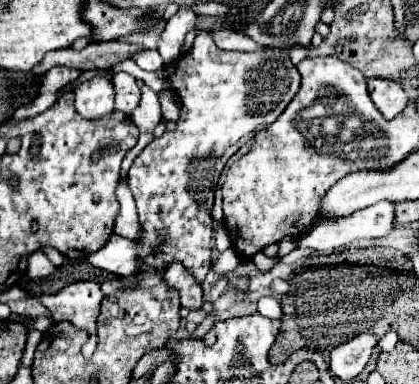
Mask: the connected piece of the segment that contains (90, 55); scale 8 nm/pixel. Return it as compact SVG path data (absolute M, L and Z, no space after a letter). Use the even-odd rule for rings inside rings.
M98 41L98 43L90 43L82 51L74 51L74 49L52 51L48 53L48 57L44 57L44 61L36 69L32 69L32 73L44 75L54 65L74 67L80 71L110 69L124 59L132 59L138 51L142 51L142 47L138 45L130 45L122 41Z

